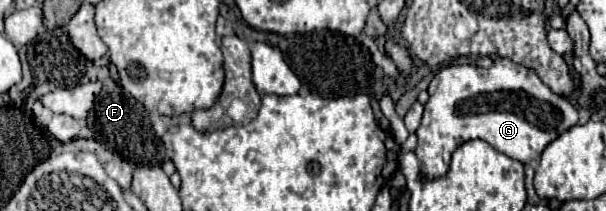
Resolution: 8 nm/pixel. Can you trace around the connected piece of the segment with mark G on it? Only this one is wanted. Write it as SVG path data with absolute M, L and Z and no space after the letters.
M496 58L492 68L478 68L468 64L454 64L442 68L434 80L428 86L428 102L424 106L424 116L420 122L420 128L416 130L418 146L416 156L420 160L420 176L426 180L442 178L450 168L450 156L452 152L468 142L468 140L484 140L490 146L494 146L498 152L520 160L524 164L530 164L540 158L544 148L554 142L560 134L570 130L578 124L578 110L560 94L554 94L542 80L536 76L534 70L514 64L508 58Z

